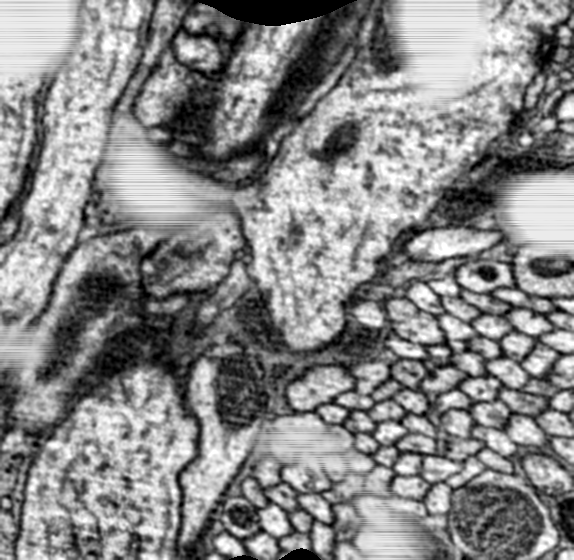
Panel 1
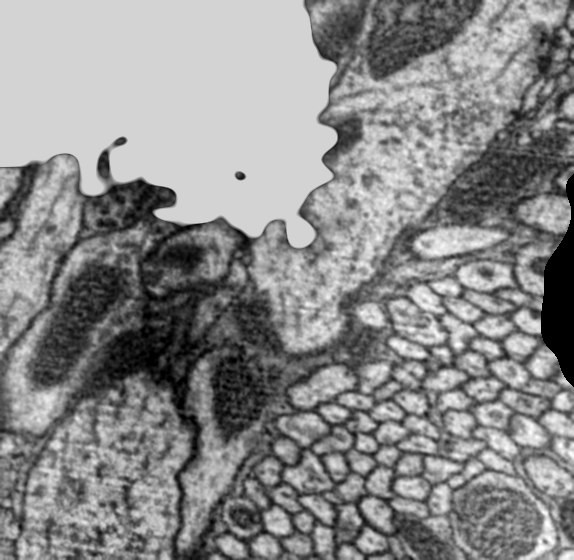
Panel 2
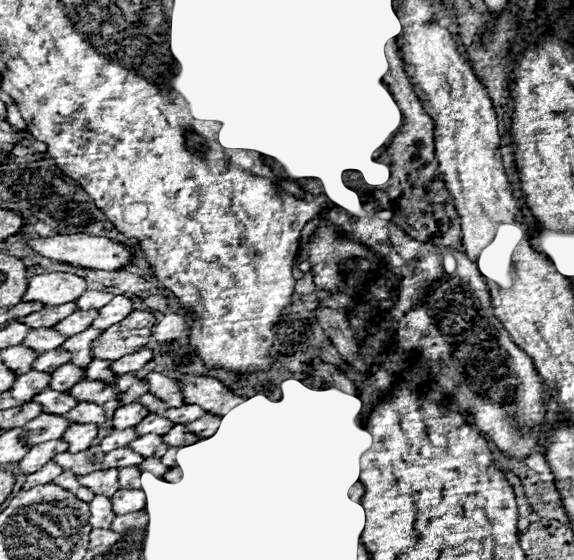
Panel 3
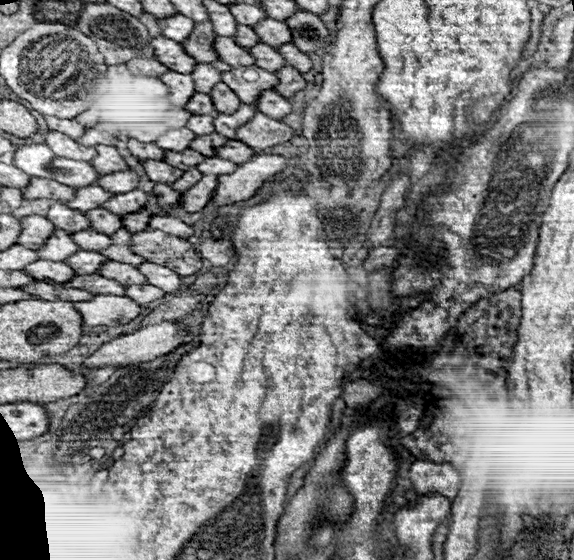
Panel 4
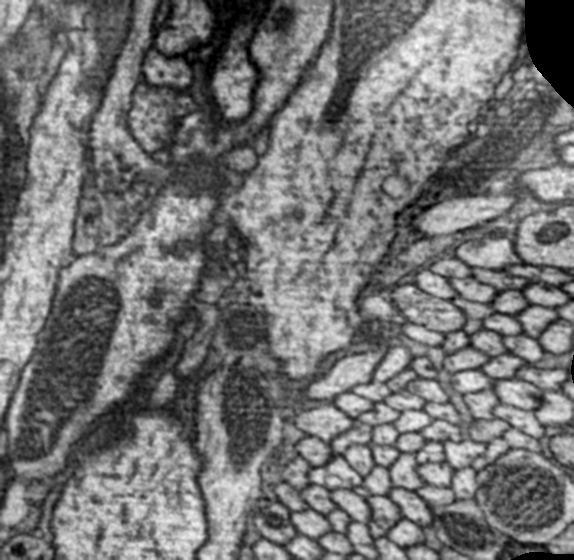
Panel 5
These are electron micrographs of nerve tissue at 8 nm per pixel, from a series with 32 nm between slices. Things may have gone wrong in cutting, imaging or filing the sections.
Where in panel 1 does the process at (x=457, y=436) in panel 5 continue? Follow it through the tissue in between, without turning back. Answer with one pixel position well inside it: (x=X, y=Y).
(x=414, y=442)

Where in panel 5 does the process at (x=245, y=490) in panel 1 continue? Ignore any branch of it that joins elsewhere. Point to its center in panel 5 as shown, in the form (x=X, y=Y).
(x=286, y=493)

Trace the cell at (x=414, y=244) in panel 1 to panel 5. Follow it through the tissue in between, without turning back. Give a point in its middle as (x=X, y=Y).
(x=454, y=215)

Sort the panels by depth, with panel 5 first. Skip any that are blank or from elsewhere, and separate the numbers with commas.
5, 4, 3, 2, 1

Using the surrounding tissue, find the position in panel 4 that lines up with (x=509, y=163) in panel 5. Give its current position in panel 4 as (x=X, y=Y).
(x=89, y=402)

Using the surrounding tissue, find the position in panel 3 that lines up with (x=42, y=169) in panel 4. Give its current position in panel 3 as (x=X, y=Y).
(x=11, y=437)

